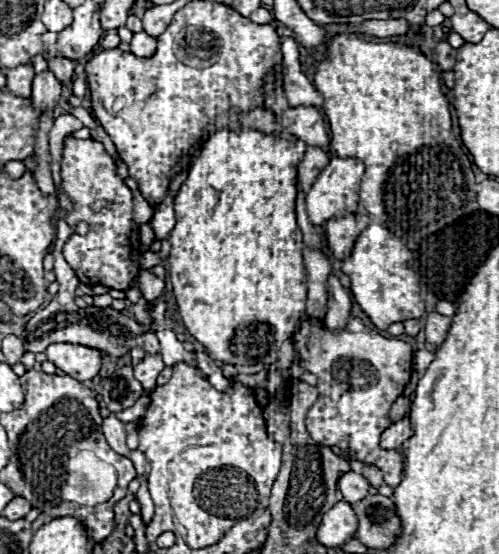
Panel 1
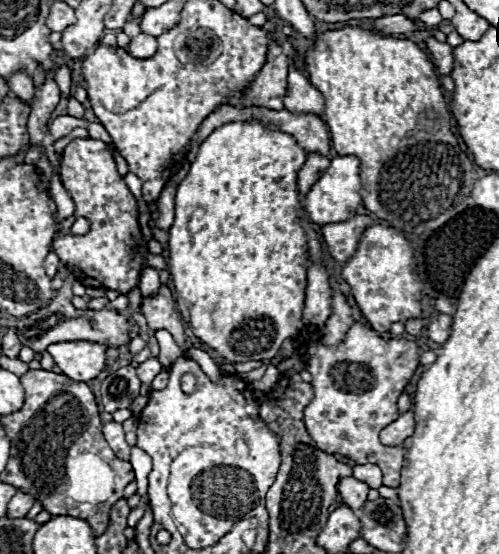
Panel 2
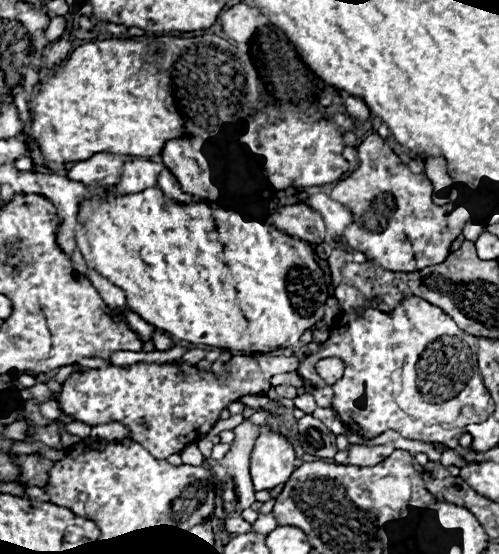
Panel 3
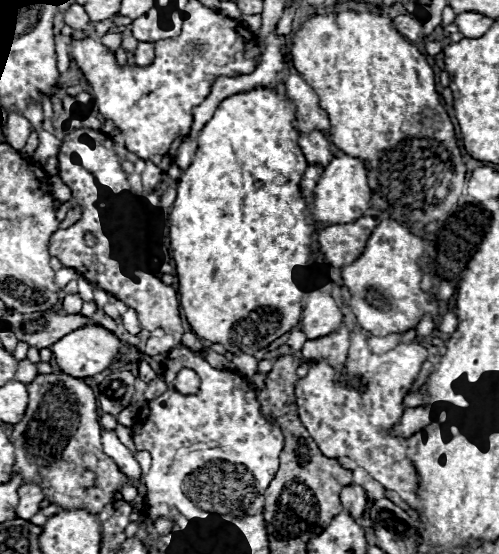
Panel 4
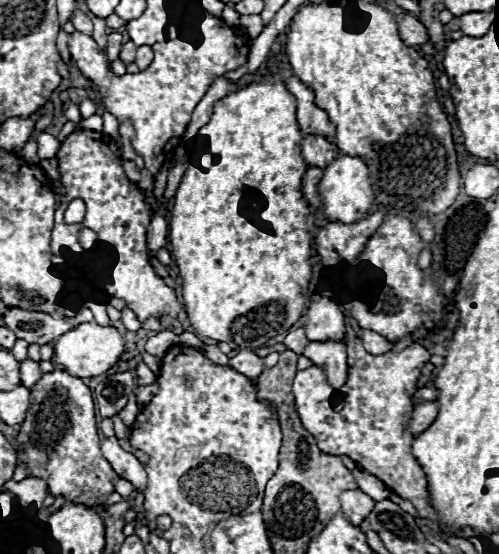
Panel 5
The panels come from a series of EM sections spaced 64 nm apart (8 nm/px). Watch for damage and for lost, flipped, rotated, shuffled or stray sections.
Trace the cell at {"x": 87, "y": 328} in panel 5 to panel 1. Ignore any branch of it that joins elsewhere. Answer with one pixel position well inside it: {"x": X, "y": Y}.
{"x": 84, "y": 364}

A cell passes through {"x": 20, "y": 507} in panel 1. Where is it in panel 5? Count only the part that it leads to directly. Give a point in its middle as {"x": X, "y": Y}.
{"x": 33, "y": 492}

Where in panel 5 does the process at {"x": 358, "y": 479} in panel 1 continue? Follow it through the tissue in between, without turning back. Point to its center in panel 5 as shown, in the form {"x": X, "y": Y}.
{"x": 355, "y": 506}

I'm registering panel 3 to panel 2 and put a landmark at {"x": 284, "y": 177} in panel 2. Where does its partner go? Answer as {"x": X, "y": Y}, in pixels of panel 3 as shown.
{"x": 165, "y": 213}

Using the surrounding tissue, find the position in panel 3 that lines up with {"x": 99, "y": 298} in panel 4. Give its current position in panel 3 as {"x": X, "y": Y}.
{"x": 222, "y": 427}

